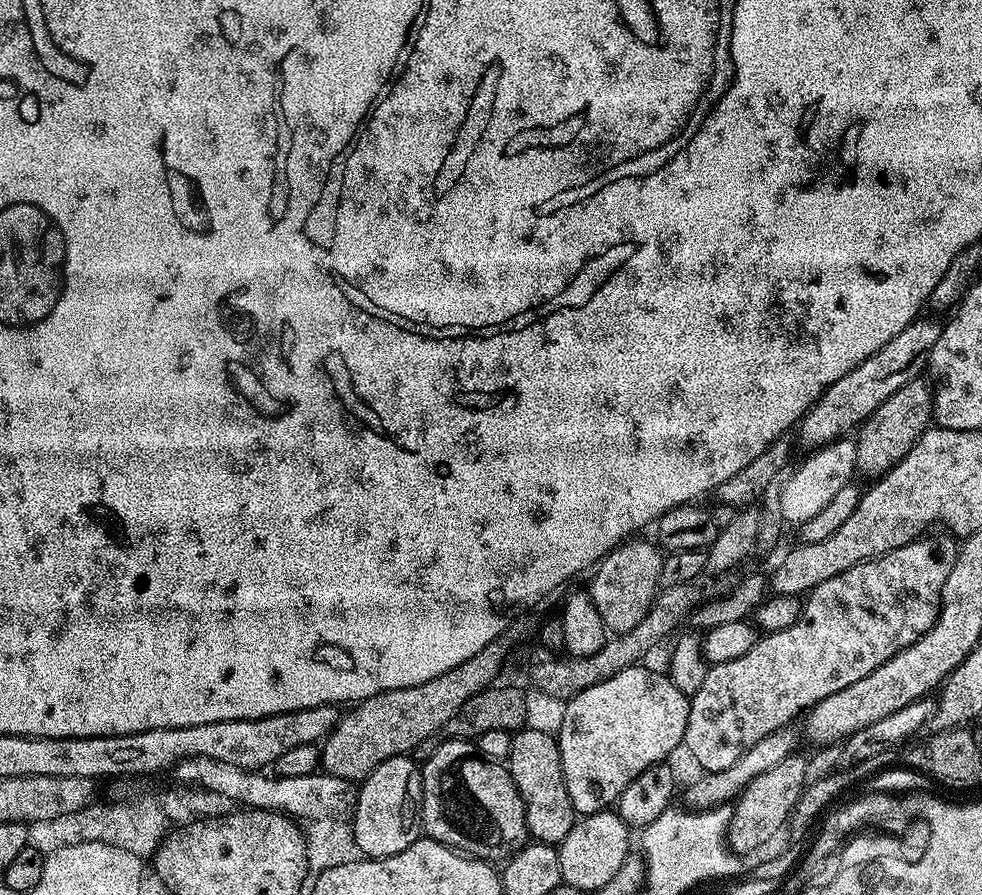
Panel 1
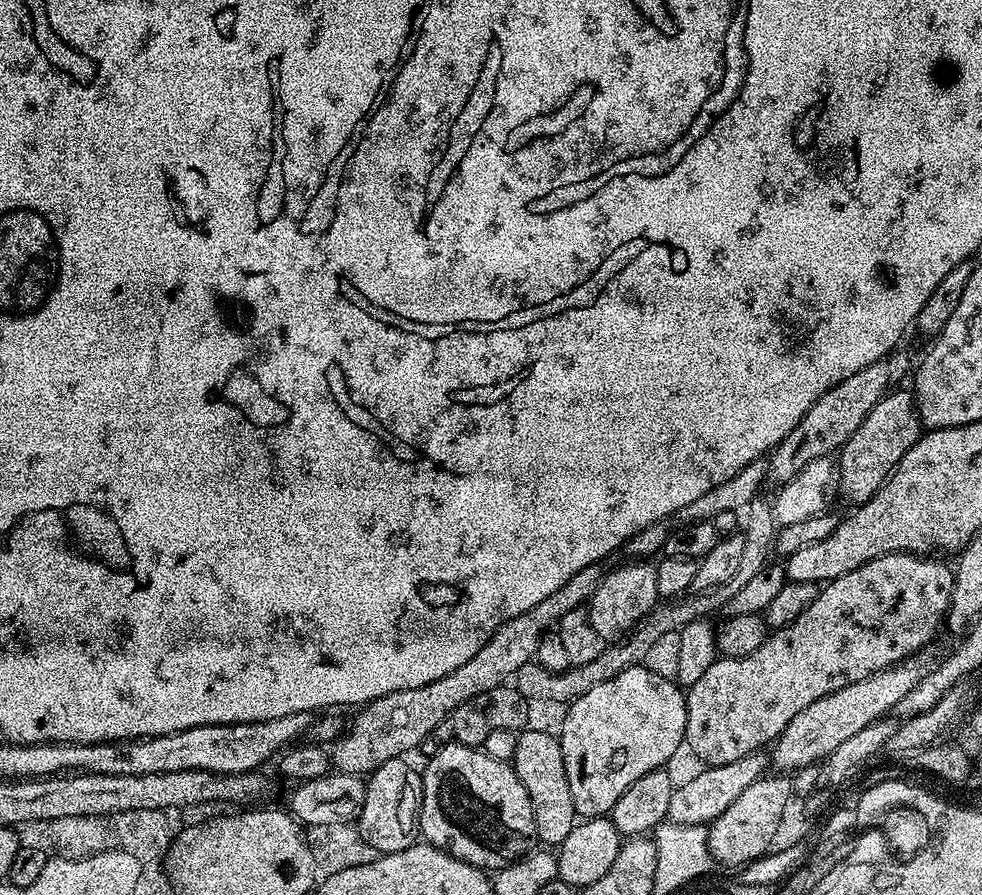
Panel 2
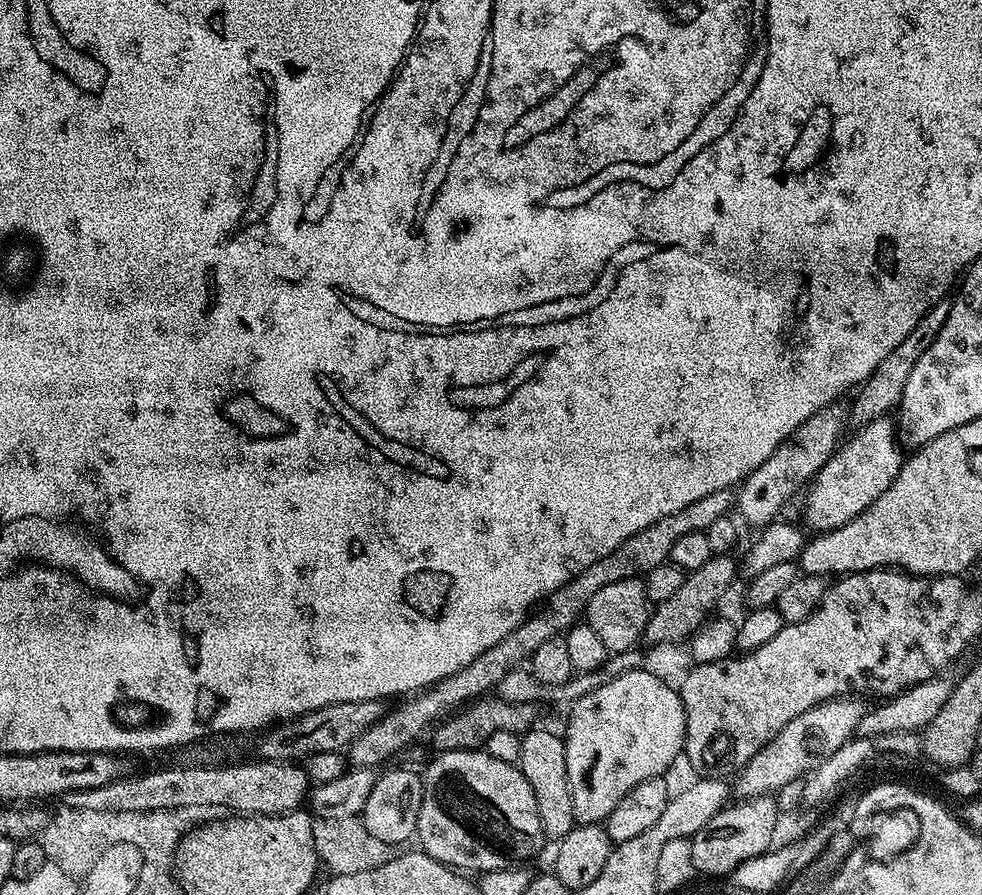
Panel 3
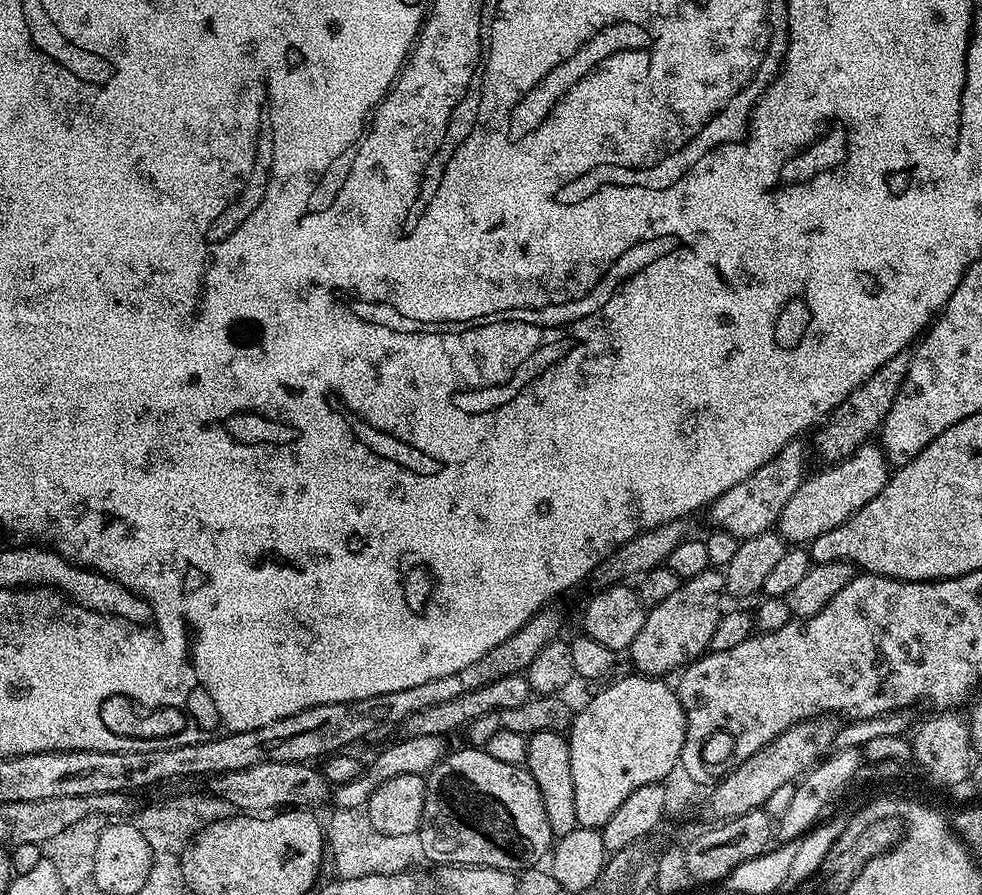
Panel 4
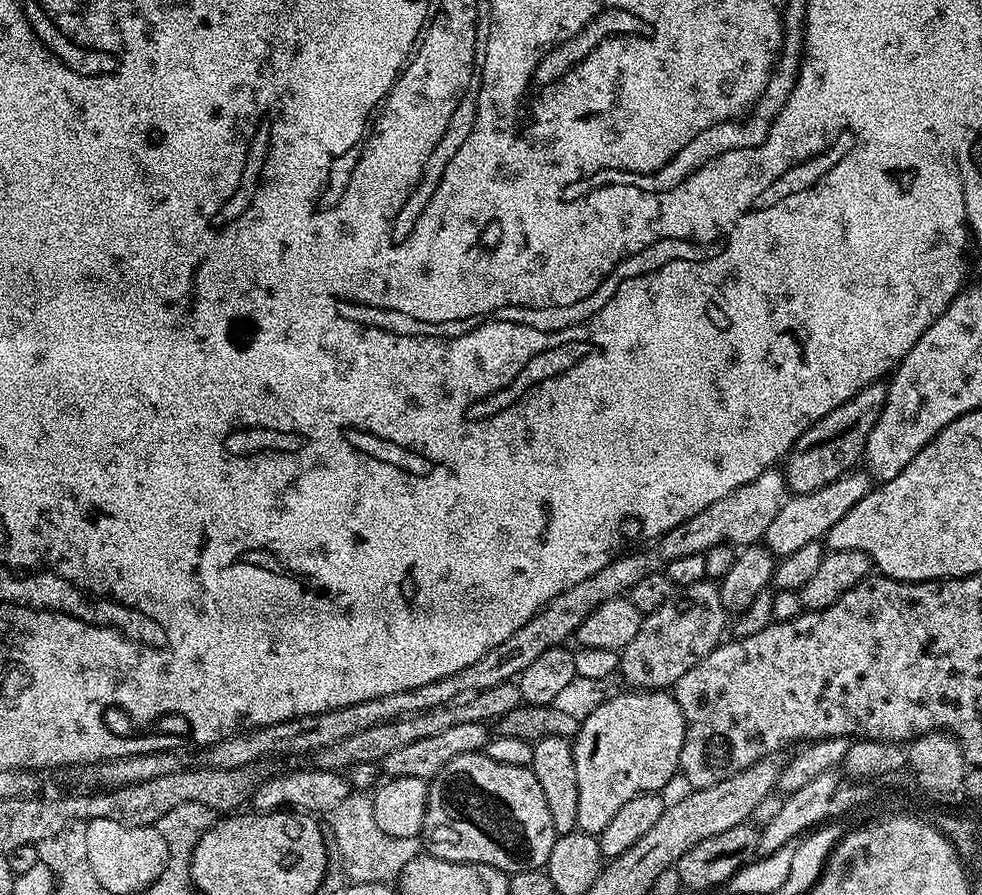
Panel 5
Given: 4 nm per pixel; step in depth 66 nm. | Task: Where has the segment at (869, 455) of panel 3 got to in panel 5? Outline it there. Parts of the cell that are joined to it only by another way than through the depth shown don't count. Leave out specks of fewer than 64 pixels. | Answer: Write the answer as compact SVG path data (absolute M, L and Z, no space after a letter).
M856 470L813 492L801 492L785 499L778 514L774 514L774 522L770 522L770 530L766 530L763 547L767 548L773 557L779 558L794 554L794 550L806 546L806 542L823 541L830 526L834 526L838 518L844 517L846 510L850 510L850 506L854 506L854 502L858 502L873 486L873 477L867 471Z

